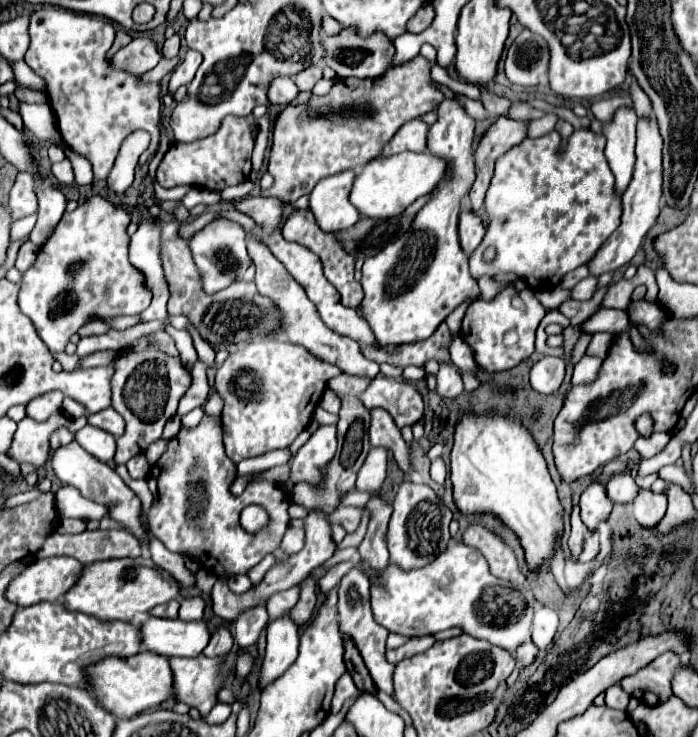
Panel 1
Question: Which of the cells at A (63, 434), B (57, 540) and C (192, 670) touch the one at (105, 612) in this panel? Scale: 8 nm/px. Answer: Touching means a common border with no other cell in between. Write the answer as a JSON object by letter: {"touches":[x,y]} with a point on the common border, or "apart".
{"A":"apart","B":{"touches":[114,558]},"C":"apart"}

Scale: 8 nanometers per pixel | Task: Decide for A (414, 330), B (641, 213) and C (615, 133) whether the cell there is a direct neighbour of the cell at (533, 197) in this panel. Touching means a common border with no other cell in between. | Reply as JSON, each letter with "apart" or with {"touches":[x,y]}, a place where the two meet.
{"A":{"touches":[469,270]},"B":{"touches":[612,233]},"C":{"touches":[609,166]}}

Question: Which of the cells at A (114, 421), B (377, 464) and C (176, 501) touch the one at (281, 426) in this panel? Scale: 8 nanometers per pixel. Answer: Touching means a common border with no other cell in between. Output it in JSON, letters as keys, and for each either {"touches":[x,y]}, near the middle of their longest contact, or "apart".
{"A":"apart","B":"apart","C":{"touches":[224,445]}}

